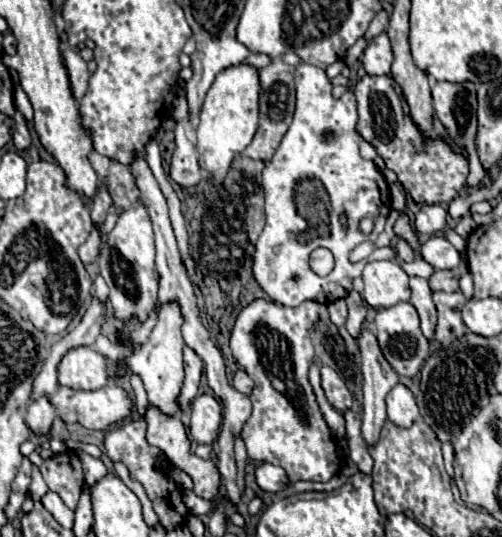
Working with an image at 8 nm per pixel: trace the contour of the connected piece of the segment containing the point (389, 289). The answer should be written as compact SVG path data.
M392 260L368 262L362 272L362 280L364 280L362 298L376 310L390 308L410 300L408 274Z

